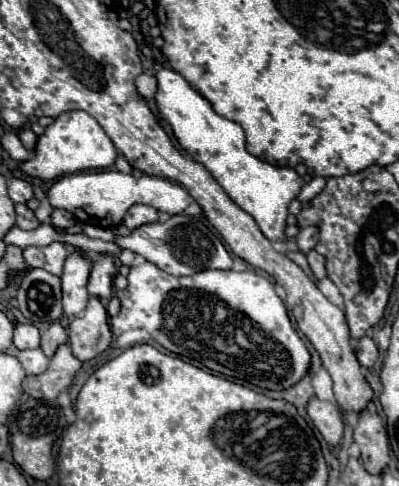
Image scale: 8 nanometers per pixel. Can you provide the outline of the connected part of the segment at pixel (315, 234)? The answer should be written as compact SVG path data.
M305 226L305 228L301 228L301 232L297 236L297 246L301 252L307 254L317 244L317 240L319 240L319 228L317 226Z

